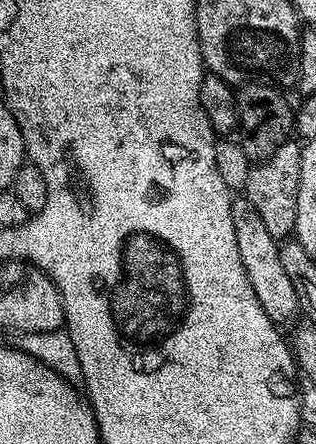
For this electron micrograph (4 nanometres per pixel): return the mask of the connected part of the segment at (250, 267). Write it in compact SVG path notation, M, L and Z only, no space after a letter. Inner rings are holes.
M244 196L233 198L231 220L235 220L235 240L239 243L239 260L243 260L243 272L247 272L247 280L251 280L251 288L255 288L255 296L259 296L263 312L267 312L267 316L271 316L271 320L278 324L292 323L298 317L297 310L299 314L297 283L291 280L291 276L287 276L279 260L278 239L267 232L263 216L251 208L249 199Z

